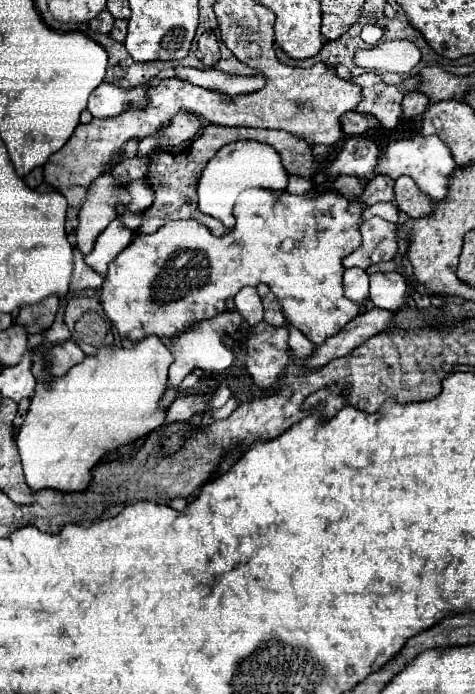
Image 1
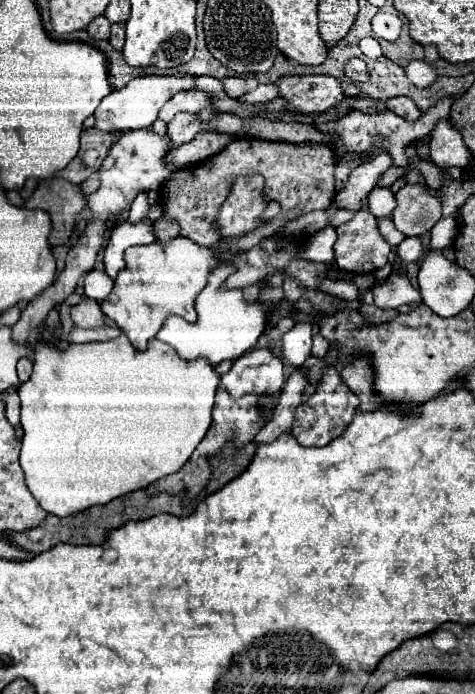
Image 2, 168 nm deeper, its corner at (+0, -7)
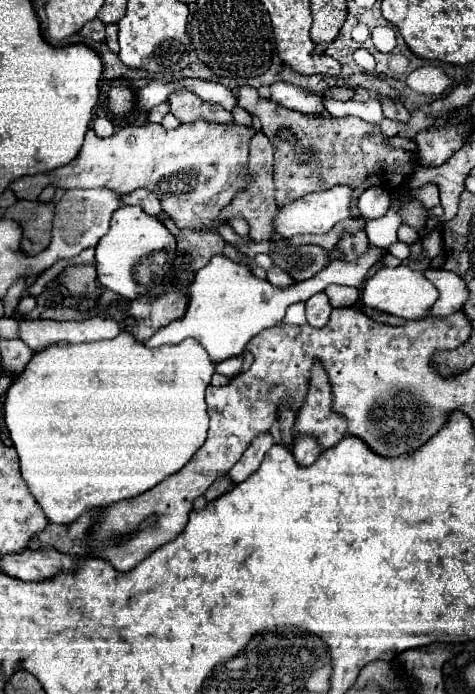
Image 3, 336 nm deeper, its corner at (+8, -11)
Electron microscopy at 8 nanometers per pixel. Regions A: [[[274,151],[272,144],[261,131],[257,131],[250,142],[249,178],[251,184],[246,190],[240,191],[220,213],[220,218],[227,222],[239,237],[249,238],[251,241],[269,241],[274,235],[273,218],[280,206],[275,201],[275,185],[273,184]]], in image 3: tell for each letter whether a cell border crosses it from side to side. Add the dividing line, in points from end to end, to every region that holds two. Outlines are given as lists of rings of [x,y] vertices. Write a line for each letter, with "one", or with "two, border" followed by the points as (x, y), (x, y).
A: two, border (227, 221), (231, 215), (240, 215), (247, 223), (249, 237)

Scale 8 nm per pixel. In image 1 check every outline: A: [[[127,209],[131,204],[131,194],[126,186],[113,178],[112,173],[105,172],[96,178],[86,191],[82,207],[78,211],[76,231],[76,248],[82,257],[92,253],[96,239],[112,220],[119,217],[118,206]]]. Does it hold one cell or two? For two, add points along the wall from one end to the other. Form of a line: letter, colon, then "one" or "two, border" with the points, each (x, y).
A: one

